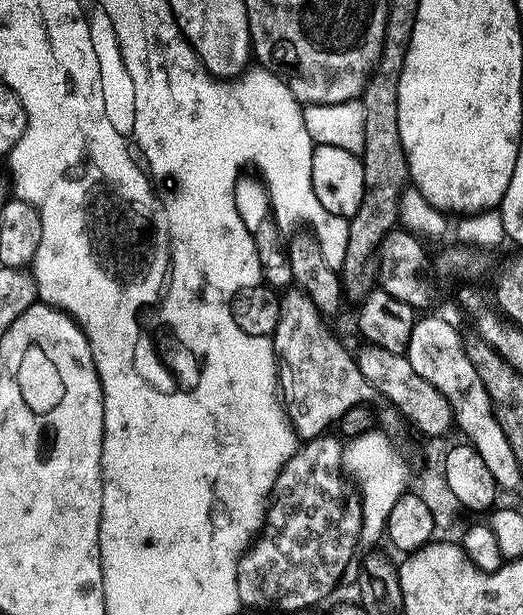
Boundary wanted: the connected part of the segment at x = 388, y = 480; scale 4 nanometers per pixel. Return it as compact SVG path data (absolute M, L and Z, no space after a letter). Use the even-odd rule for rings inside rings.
M372 430L359 434L344 445L341 467L344 475L352 481L355 488L357 483L356 491L361 501L364 539L377 540L380 536L382 539L385 532L385 519L391 514L391 506L395 506L395 502L399 502L399 498L407 490L408 484L405 483L409 480L409 470L404 460L383 433Z

